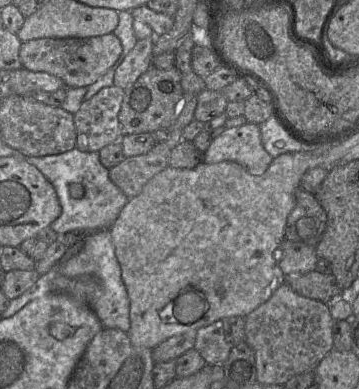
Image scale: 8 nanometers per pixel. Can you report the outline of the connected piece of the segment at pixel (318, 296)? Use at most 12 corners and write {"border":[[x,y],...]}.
{"border":[[331,273],[289,275],[297,294],[324,303],[343,294]]}

